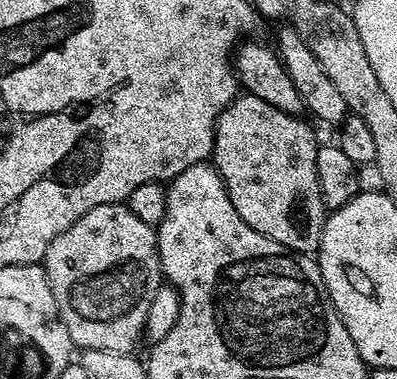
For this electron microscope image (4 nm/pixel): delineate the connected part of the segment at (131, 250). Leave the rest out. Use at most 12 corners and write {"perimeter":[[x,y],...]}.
{"perimeter":[[95,205],[43,266],[74,348],[129,353],[157,232]]}

